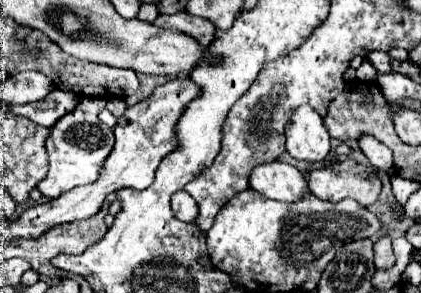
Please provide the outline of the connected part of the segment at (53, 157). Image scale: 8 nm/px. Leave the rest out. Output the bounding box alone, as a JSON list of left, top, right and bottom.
[37,97,113,199]

